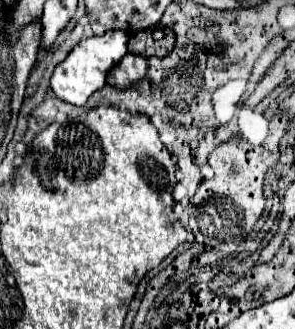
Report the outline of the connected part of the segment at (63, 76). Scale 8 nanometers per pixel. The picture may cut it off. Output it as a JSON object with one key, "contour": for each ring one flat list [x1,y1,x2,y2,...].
{"contour":[[106,32,104,36,84,38,66,56,66,60,56,66,52,80,50,80,54,94,72,106,84,106,96,90,106,86,106,78,108,78,110,70,116,68,122,62,122,58,128,54,126,46,128,46,128,34,126,32]]}

